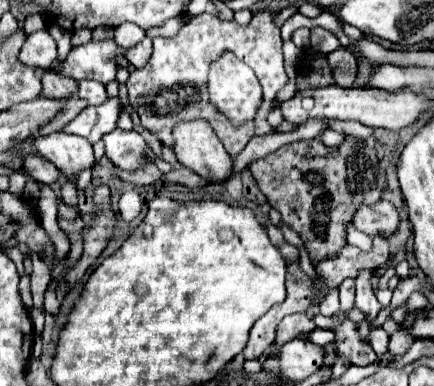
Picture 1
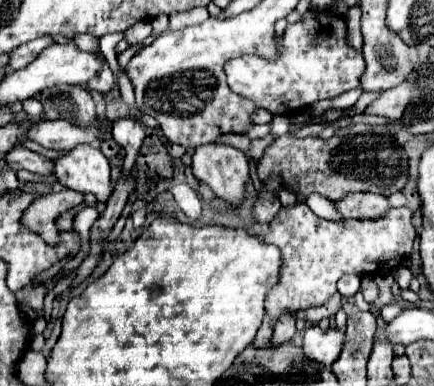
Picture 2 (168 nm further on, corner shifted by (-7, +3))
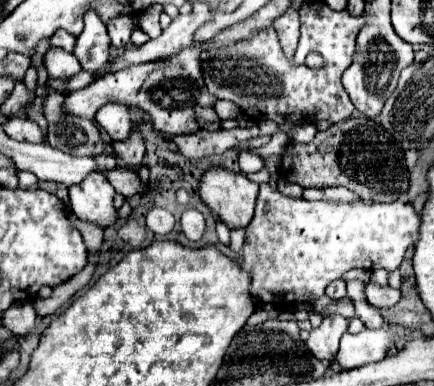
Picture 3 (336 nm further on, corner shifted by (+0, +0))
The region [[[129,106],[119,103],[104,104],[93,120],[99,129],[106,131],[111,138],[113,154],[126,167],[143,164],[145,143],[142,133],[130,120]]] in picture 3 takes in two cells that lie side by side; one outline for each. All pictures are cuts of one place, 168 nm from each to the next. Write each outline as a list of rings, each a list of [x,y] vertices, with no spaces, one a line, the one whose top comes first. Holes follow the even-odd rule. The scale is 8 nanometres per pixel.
[[[119,103],[104,104],[93,120],[99,129],[106,131],[111,140],[125,140],[133,129],[129,106]]]
[[[133,125],[133,129],[127,139],[111,140],[110,144],[112,144],[115,157],[118,157],[122,164],[126,164],[126,167],[143,164],[145,143],[142,133],[138,131],[136,125]]]

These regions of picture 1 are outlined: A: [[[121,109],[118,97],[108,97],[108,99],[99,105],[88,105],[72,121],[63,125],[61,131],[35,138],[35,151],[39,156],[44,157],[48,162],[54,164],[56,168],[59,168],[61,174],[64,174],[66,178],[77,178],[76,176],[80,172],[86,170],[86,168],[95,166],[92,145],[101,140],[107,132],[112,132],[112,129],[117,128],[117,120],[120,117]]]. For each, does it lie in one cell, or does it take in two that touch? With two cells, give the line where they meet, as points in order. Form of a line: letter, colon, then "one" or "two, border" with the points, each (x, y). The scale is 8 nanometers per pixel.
A: two, border (61, 131), (84, 137), (92, 144)

